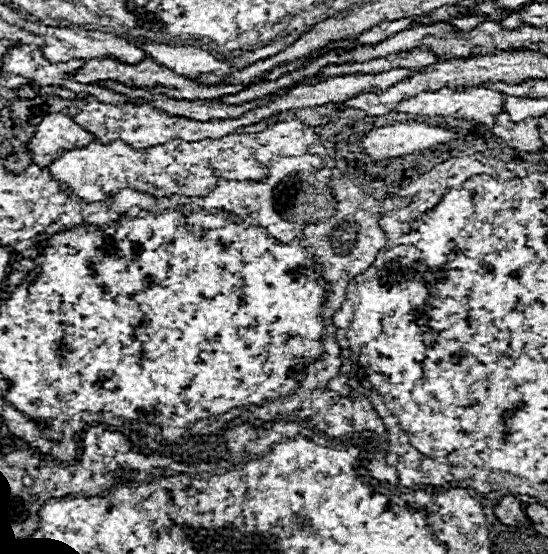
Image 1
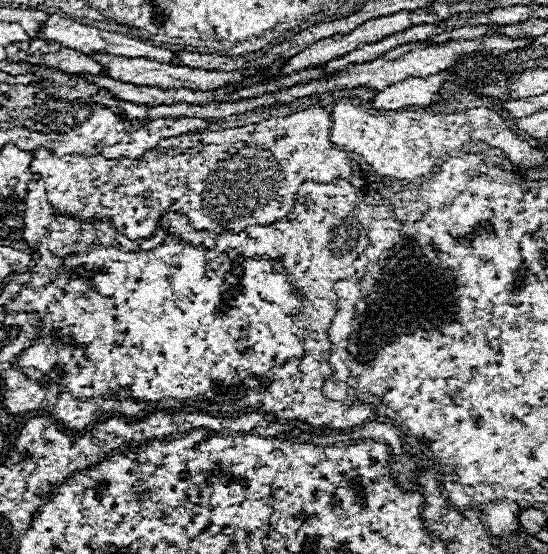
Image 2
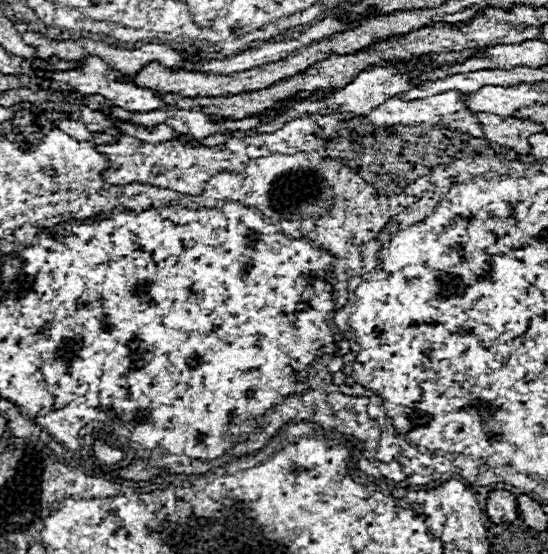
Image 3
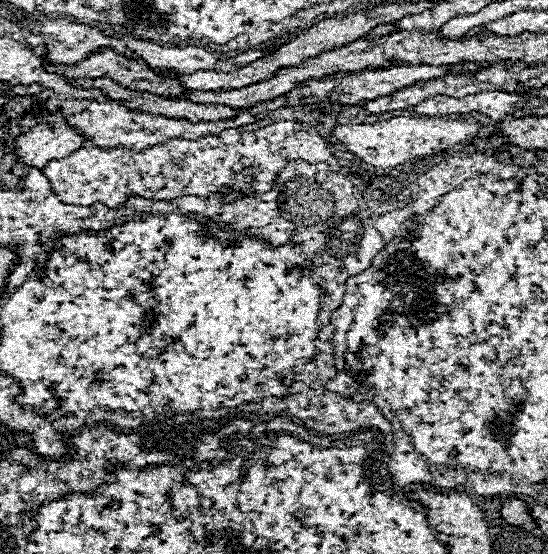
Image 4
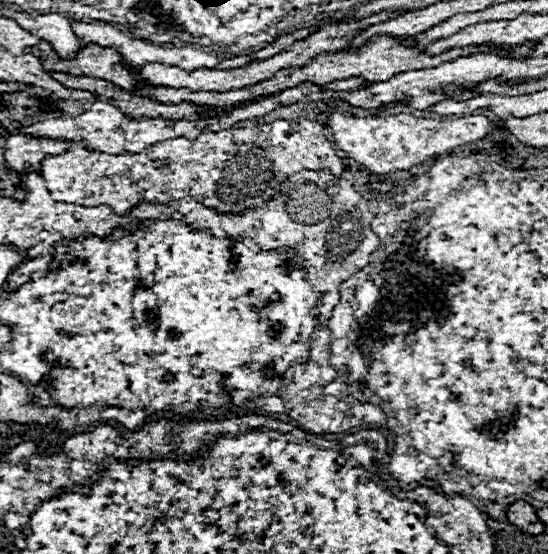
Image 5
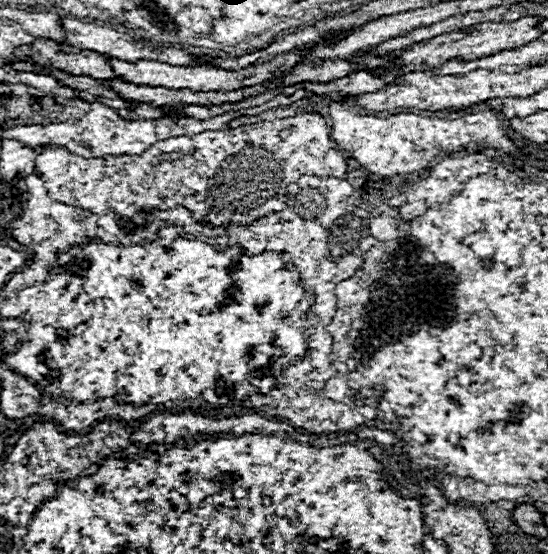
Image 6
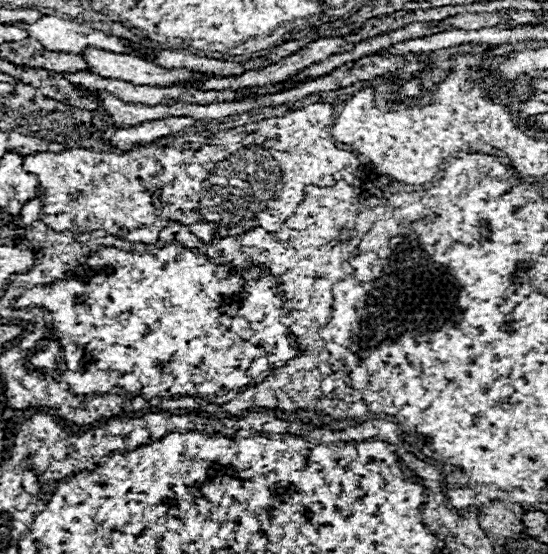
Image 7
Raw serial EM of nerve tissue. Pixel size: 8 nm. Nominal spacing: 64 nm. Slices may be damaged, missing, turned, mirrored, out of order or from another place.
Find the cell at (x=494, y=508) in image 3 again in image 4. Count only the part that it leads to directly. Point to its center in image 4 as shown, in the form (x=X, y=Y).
(x=515, y=512)

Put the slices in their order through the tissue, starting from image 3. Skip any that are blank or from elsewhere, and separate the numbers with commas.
3, 1, 4, 5, 6, 2, 7

